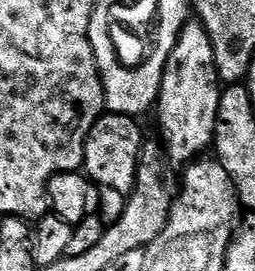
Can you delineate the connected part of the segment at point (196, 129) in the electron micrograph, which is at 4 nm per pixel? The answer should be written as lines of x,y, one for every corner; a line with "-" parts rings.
189,20
165,63
156,104
162,139
170,139
174,155
178,153
188,164
213,144
221,92
222,82
215,67
211,39
199,20

